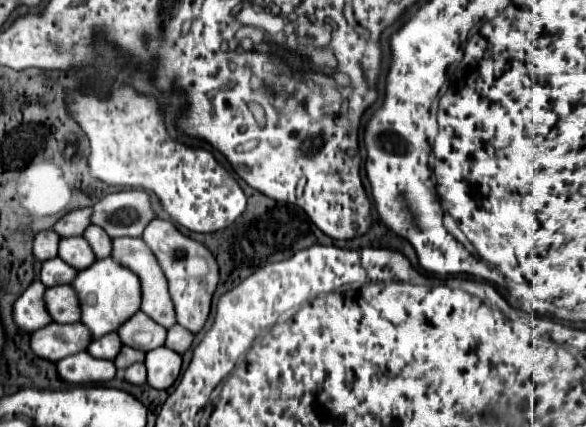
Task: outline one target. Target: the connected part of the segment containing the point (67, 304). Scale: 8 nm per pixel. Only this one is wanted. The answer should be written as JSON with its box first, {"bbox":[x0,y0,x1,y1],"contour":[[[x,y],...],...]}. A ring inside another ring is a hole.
{"bbox":[45,285,79,323],"contour":[[[57,285],[45,291],[47,311],[55,323],[77,323],[79,321],[79,297],[71,285]]]}

